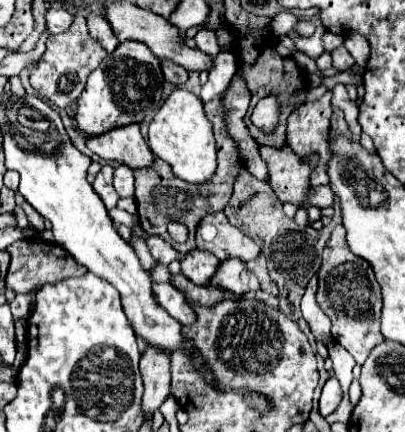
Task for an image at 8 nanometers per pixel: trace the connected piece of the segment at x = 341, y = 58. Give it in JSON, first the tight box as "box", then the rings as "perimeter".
{"box":[331,46,355,70],"perimeter":[[[341,46],[341,48],[333,50],[333,52],[331,52],[331,56],[333,56],[333,66],[335,66],[335,68],[339,68],[339,70],[349,70],[349,68],[355,64],[355,60],[351,58],[351,54],[347,52],[347,48],[345,48],[345,46]]]}

